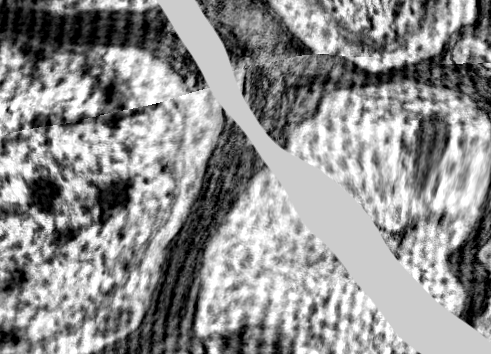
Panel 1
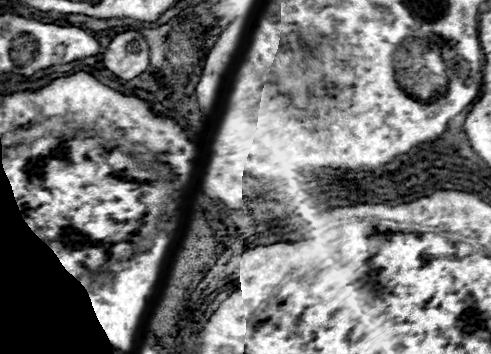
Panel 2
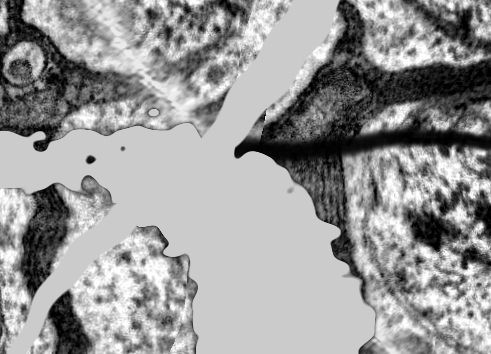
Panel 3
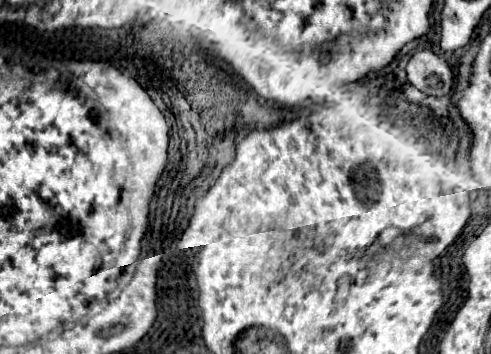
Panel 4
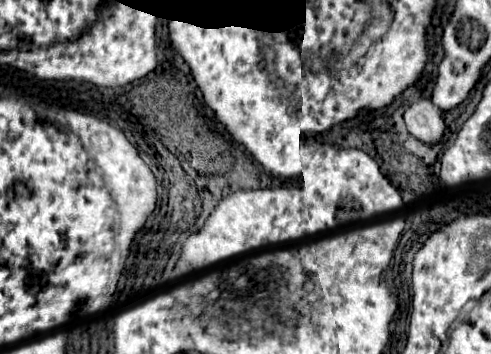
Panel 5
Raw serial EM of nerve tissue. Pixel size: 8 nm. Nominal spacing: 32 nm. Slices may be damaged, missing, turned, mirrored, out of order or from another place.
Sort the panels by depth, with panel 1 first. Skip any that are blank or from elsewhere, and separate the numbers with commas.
1, 3, 4, 2, 5

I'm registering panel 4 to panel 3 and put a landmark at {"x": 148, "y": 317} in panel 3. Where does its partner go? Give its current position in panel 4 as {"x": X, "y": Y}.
{"x": 359, "y": 342}

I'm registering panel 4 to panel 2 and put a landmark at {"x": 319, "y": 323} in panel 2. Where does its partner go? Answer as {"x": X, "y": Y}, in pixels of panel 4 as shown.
{"x": 71, "y": 167}

